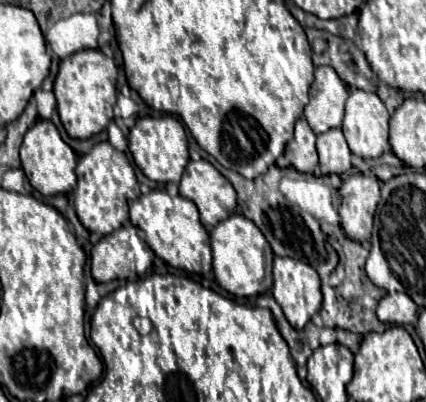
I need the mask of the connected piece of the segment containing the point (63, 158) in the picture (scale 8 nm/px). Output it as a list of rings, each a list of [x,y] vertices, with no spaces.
[[[38,119],[28,133],[24,135],[22,147],[20,147],[20,159],[22,169],[30,181],[30,185],[40,191],[42,195],[56,195],[56,193],[70,193],[77,184],[77,176],[74,167],[78,163],[78,155],[62,141],[58,129],[52,121]]]

